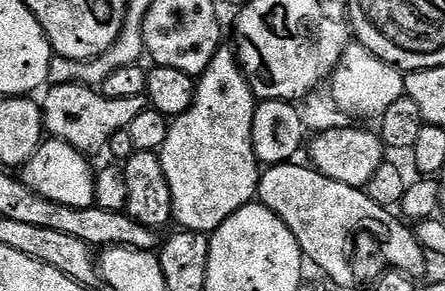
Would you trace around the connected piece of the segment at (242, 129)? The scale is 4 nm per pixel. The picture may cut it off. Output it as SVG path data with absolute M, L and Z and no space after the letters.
M219 46L212 61L197 76L190 108L167 126L166 140L160 152L164 177L168 179L168 189L172 191L173 222L178 223L179 228L212 233L220 224L228 221L232 213L245 207L257 196L260 164L252 145L255 106L254 94L238 64L233 46Z

